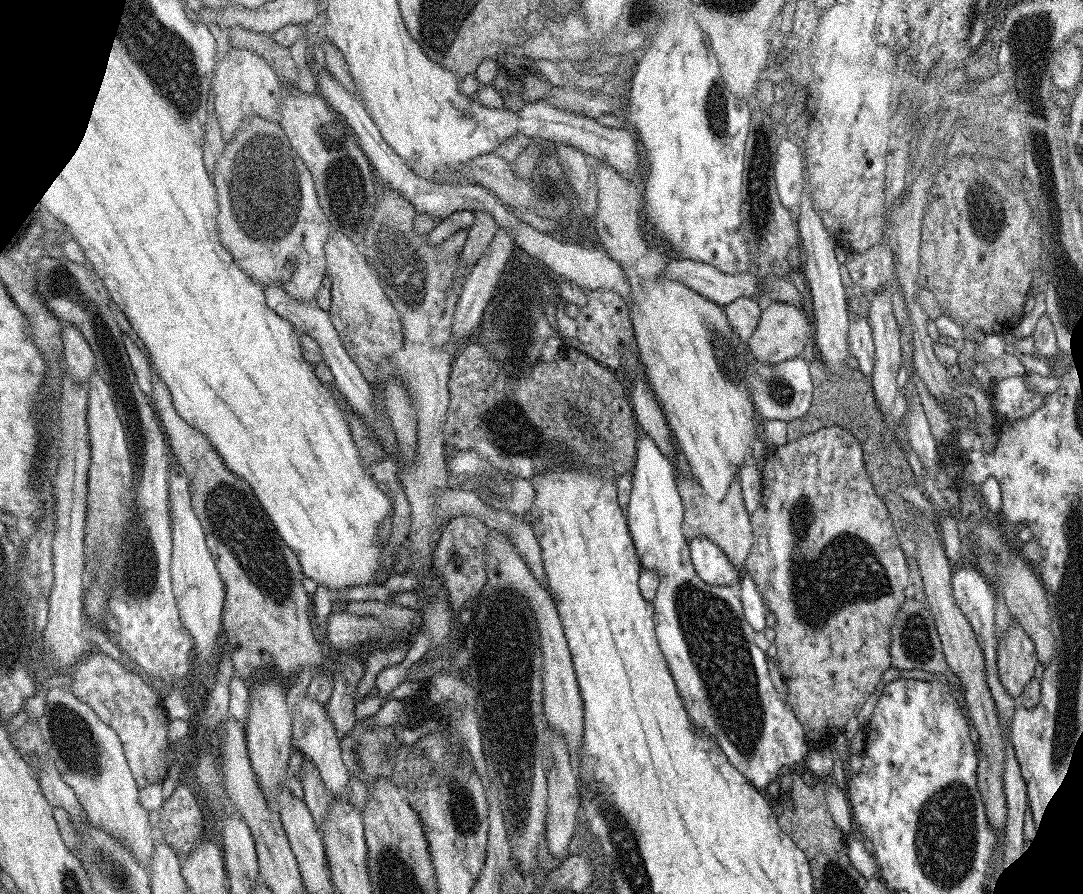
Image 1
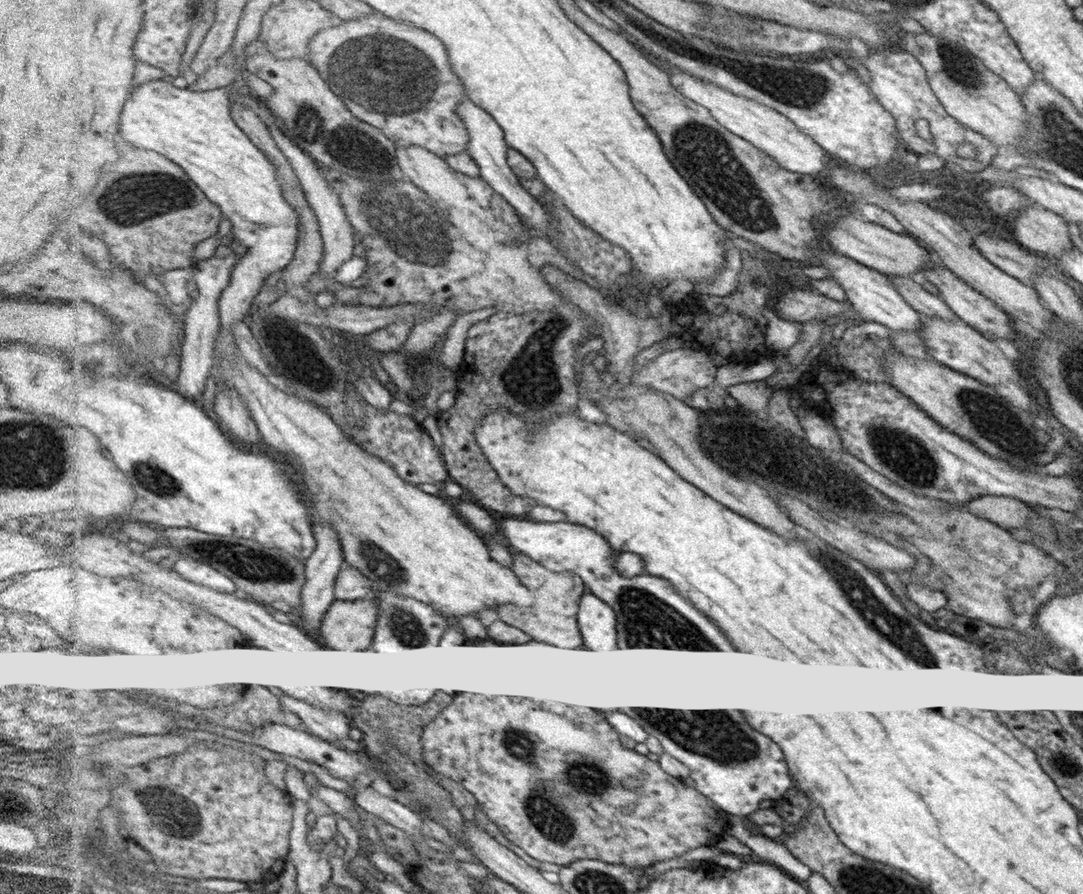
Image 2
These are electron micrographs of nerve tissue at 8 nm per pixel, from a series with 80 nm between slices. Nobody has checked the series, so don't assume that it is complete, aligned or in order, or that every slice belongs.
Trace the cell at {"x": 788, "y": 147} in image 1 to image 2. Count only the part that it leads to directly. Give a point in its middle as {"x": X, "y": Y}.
{"x": 202, "y": 575}

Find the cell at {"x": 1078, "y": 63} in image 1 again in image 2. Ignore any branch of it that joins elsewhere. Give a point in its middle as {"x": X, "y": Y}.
{"x": 10, "y": 840}

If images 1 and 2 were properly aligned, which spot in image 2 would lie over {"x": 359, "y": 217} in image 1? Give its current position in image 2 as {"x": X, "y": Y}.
{"x": 382, "y": 177}

